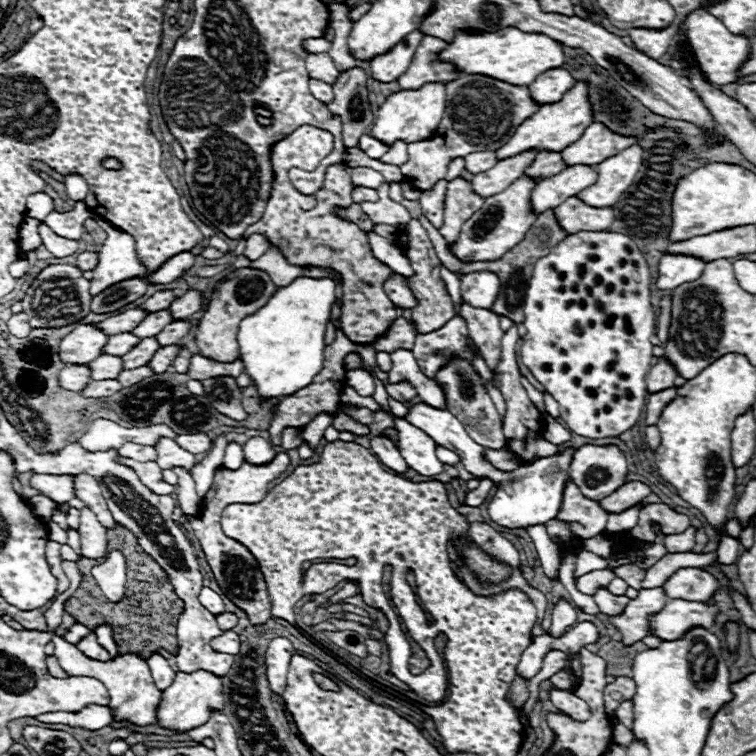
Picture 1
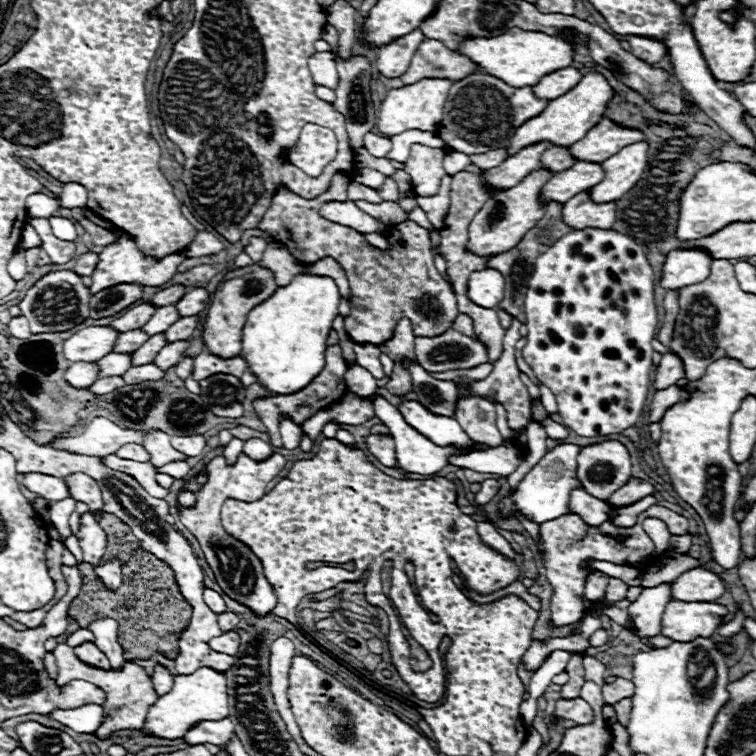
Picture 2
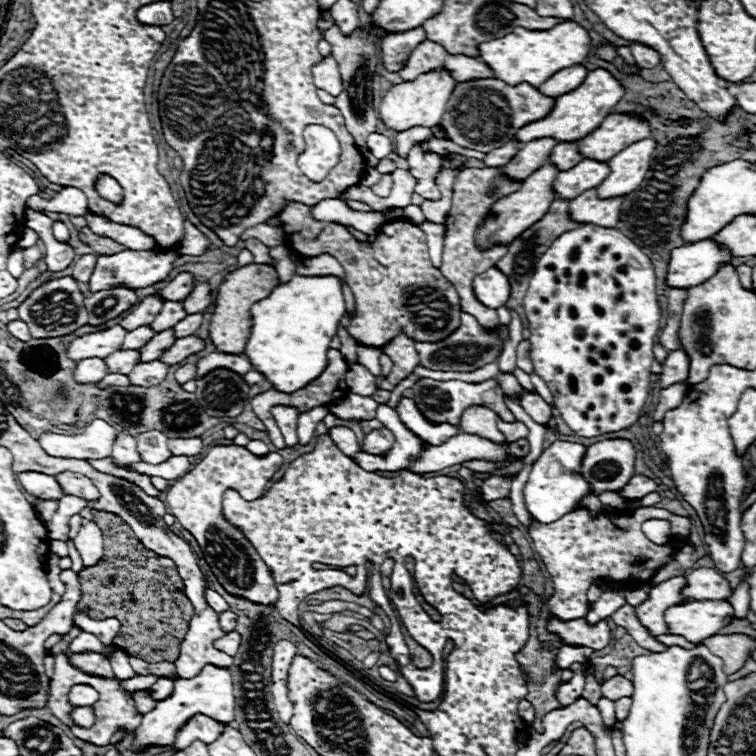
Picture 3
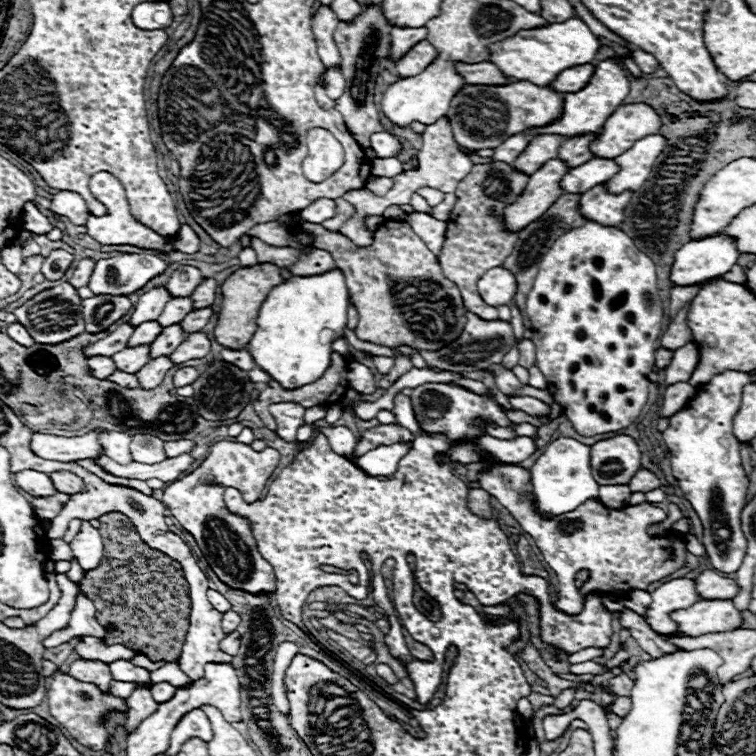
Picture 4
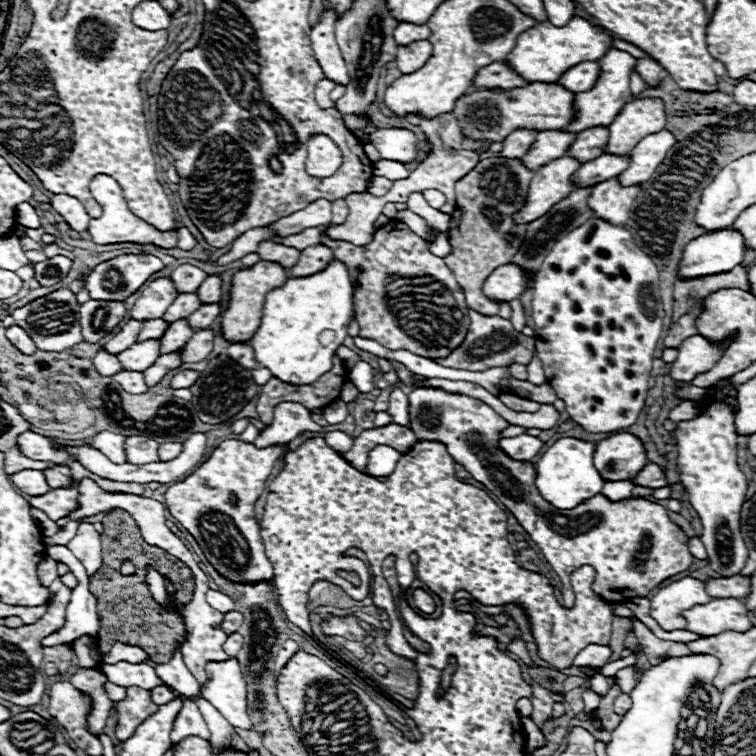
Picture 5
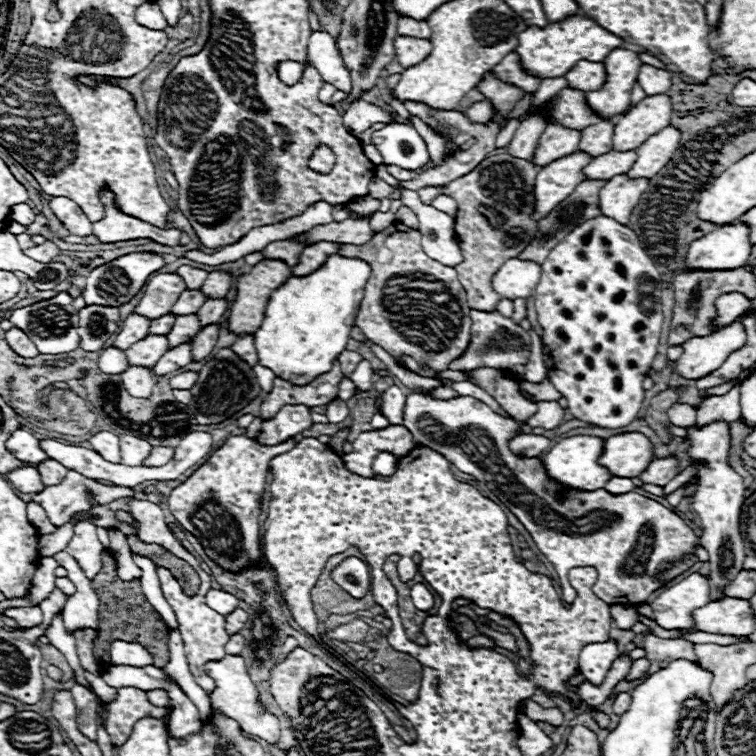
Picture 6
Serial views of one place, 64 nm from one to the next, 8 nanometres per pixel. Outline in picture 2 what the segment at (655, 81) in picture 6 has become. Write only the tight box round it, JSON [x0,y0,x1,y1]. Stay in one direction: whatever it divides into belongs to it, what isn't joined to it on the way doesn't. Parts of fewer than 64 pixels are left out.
[626,36,666,64]

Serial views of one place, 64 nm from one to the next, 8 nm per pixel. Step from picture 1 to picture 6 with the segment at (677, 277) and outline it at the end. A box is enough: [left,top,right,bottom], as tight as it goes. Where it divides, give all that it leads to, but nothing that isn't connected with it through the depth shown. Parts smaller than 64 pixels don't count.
[686,222,752,270]

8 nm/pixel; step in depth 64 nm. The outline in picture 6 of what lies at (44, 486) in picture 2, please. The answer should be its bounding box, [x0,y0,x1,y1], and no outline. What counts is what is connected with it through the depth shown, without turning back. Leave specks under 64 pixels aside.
[6,466,44,494]

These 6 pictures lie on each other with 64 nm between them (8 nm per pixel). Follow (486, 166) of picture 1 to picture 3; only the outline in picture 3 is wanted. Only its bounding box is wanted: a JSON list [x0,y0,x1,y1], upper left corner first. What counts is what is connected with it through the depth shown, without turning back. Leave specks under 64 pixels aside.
[484,140,522,166]

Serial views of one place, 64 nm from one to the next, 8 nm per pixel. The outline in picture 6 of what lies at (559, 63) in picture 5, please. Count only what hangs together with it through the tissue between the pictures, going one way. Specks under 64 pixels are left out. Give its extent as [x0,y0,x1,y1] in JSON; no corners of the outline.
[516,14,624,78]

